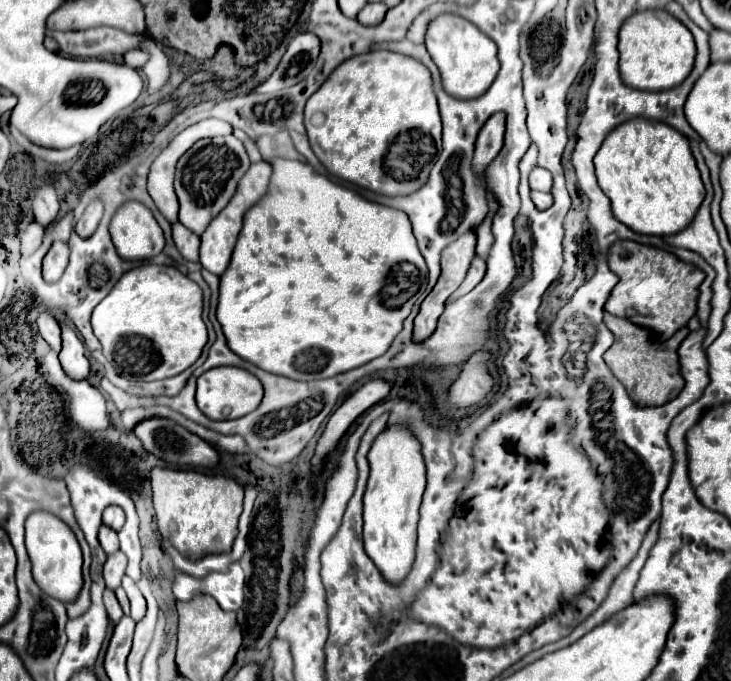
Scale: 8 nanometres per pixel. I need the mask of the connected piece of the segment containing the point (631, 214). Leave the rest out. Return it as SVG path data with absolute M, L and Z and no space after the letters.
M635 117L625 121L623 125L617 125L605 137L593 163L595 163L595 173L601 191L611 199L613 215L637 233L661 235L661 237L669 233L677 233L693 219L693 213L699 209L701 201L705 199L705 187L699 169L695 165L695 159L691 155L687 137L661 121Z

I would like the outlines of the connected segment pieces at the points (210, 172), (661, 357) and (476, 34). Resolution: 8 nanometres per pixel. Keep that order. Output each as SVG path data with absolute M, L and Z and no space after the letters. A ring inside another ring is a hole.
M233 135L213 137L197 141L179 161L175 171L175 193L179 197L179 221L173 223L173 241L179 253L187 261L199 261L199 237L209 221L217 217L217 213L229 203L233 197L239 179L249 169L249 157L245 147ZM191 229L191 231L189 231ZM197 233L197 235L195 235Z
M605 311L603 321L611 329L611 333L615 333L615 343L605 353L605 361L613 369L615 377L619 377L619 381L627 387L633 401L637 405L661 405L661 403L667 403L673 397L677 397L679 391L685 385L685 379L683 379L683 375L679 371L677 349L679 349L681 341L689 335L689 327L681 327L671 339L659 341L659 351L657 351L655 337L651 335L649 329L635 325L629 319L615 317L615 315L607 313L607 311Z
M441 13L429 23L425 47L441 71L443 89L457 99L479 97L481 93L485 93L485 89L489 89L499 71L497 45L485 33L481 33L471 21L453 13Z

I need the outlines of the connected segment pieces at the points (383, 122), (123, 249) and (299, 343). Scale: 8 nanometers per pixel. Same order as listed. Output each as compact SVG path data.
M377 49L343 61L305 105L309 143L323 167L349 183L381 195L409 195L427 183L435 157L441 153L441 117L431 89L429 69L413 57Z
M139 201L123 203L111 219L111 239L127 261L153 259L163 251L165 239L153 213Z
M275 157L271 161L271 167L273 167L273 175L271 175L269 191L265 193L265 197L261 197L259 203L255 203L245 213L243 229L239 233L239 241L235 245L231 263L229 263L227 271L221 275L217 319L223 325L223 333L227 337L229 349L235 351L239 357L251 361L253 365L265 369L265 371L285 375L285 377L293 377L297 381L327 379L327 377L333 377L335 373L345 373L349 369L365 365L367 361L371 361L375 357L381 357L389 349L391 341L403 329L403 321L409 315L409 311L411 311L411 307L415 303L415 297L427 285L427 265L425 265L425 259L423 259L423 255L421 255L421 251L417 247L415 235L411 231L409 217L403 211L397 211L397 209L367 201L365 197L357 195L355 191L333 183L325 175L315 173L315 169L311 165L307 165L307 163Z

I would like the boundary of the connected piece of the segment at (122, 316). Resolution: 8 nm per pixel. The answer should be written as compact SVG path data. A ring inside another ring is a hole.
M145 263L127 271L95 307L91 325L103 345L103 355L119 375L131 381L157 381L165 379L163 375L179 375L199 359L207 343L201 287L177 267Z

